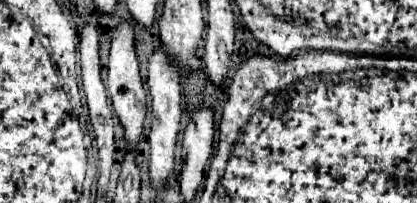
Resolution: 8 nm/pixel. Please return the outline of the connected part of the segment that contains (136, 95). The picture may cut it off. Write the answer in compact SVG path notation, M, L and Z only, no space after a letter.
M120 22L116 28L112 28L112 46L110 46L110 62L108 62L108 90L112 96L112 104L116 108L116 114L124 126L128 150L134 150L142 136L142 124L146 116L146 94L142 86L142 78L138 72L138 58L136 58L136 40L134 40L134 28L128 22Z

